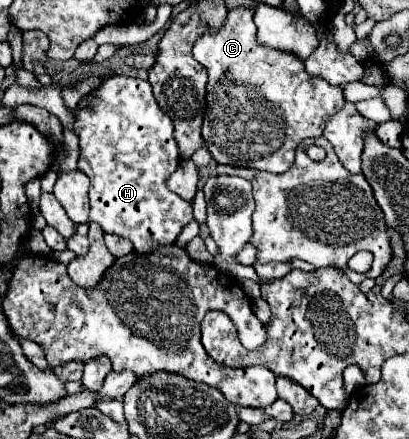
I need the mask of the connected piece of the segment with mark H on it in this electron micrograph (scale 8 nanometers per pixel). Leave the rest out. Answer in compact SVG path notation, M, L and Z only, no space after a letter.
M109 76L97 90L87 94L87 104L85 108L79 106L75 110L75 120L75 134L79 136L81 146L77 170L87 174L91 180L89 222L99 224L105 234L125 236L133 242L135 252L139 254L149 254L161 246L175 244L181 230L193 220L193 208L189 202L167 188L169 176L179 166L179 148L177 140L173 138L173 122L159 108L151 92L151 84L131 76Z

